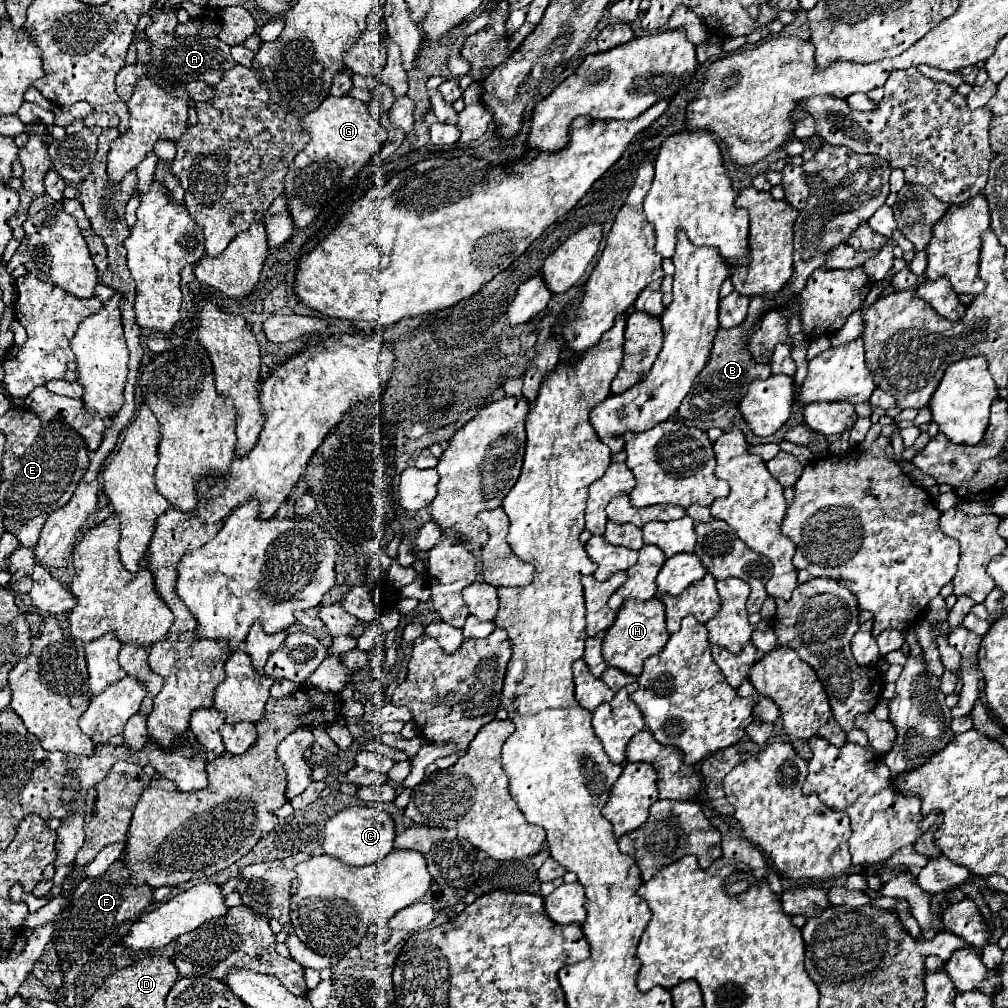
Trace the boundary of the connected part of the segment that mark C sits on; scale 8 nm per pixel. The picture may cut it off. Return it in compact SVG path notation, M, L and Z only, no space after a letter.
M351 806L327 820L323 850L325 854L339 858L347 866L367 866L385 858L393 850L393 840L395 840L395 822L385 810L373 806Z

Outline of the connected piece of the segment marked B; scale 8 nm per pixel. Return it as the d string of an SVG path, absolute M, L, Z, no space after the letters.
M753 296L751 304L749 304L747 320L741 326L735 326L731 330L719 328L709 364L701 370L701 374L697 376L697 380L691 386L691 394L687 394L687 398L679 406L681 420L711 422L711 420L721 418L729 408L733 408L733 406L737 406L741 402L741 398L747 394L747 388L749 388L749 384L753 380L765 380L771 374L771 368L767 364L753 362L749 350L745 350L743 342L741 342L741 334L745 336L745 332L753 326L753 322L759 320L759 316L763 314L765 306L767 306L765 296Z

